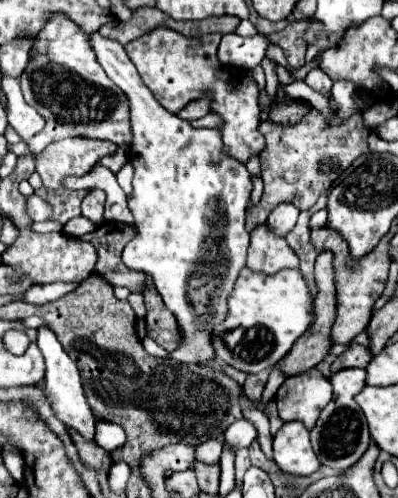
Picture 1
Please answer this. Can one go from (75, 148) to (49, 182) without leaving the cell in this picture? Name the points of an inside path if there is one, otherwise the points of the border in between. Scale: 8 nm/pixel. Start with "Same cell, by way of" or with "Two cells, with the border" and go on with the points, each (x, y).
Same cell, by way of (50, 182)

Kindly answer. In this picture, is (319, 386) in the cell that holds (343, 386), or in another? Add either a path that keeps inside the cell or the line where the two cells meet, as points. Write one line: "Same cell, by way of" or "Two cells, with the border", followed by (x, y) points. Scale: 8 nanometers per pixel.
Two cells, with the border (309, 430), (314, 428), (320, 413), (333, 399), (333, 387), (328, 378)

